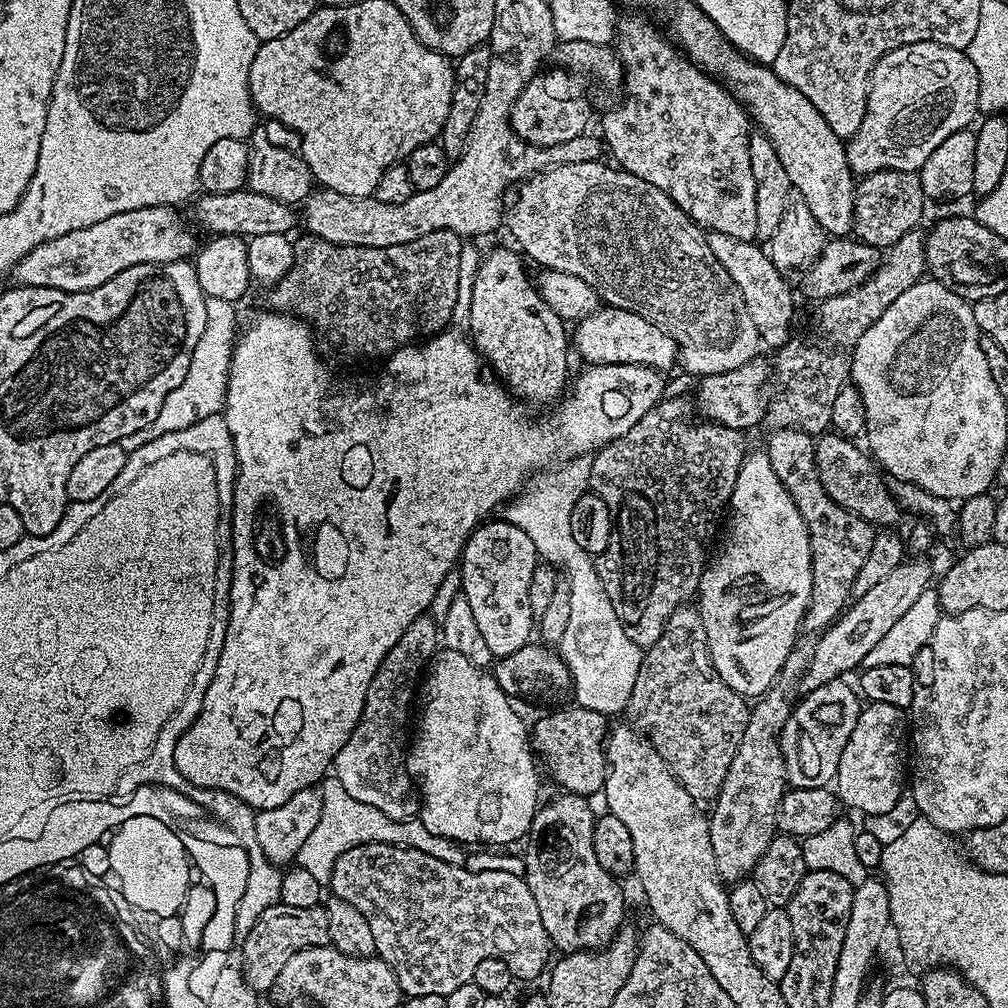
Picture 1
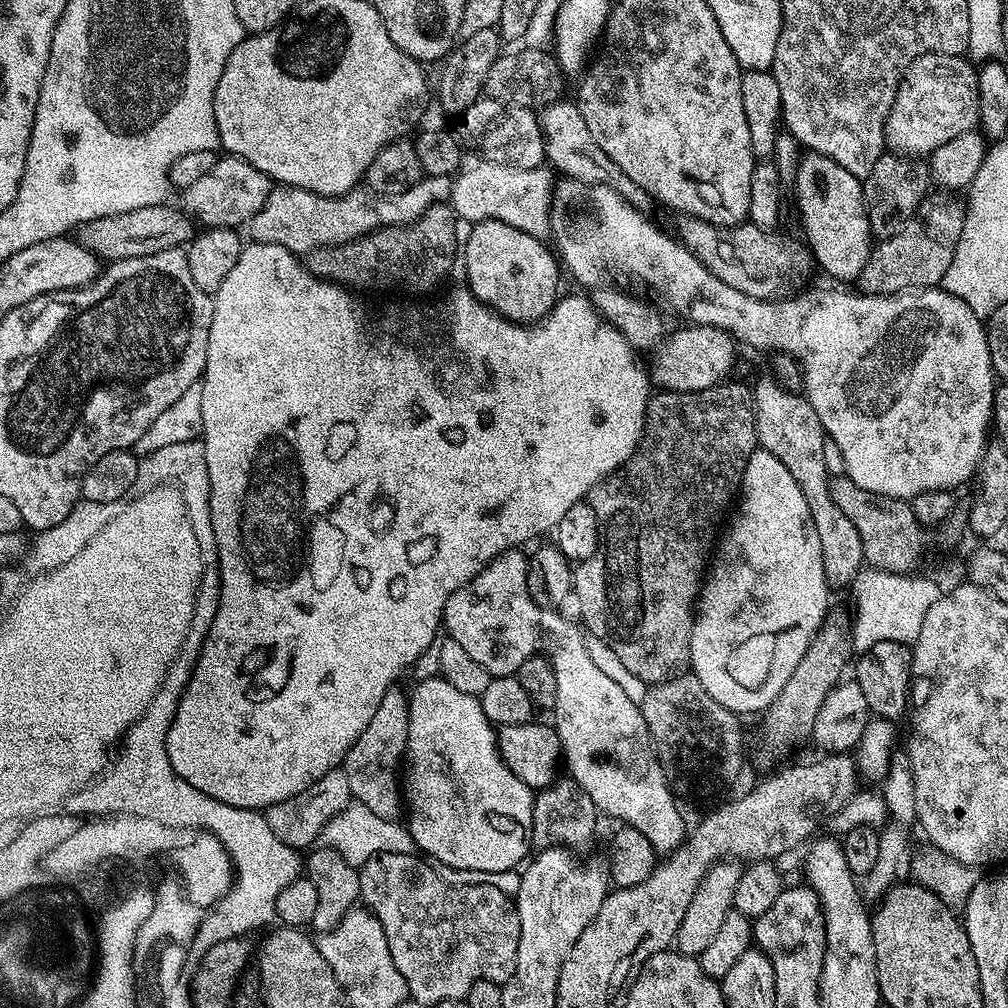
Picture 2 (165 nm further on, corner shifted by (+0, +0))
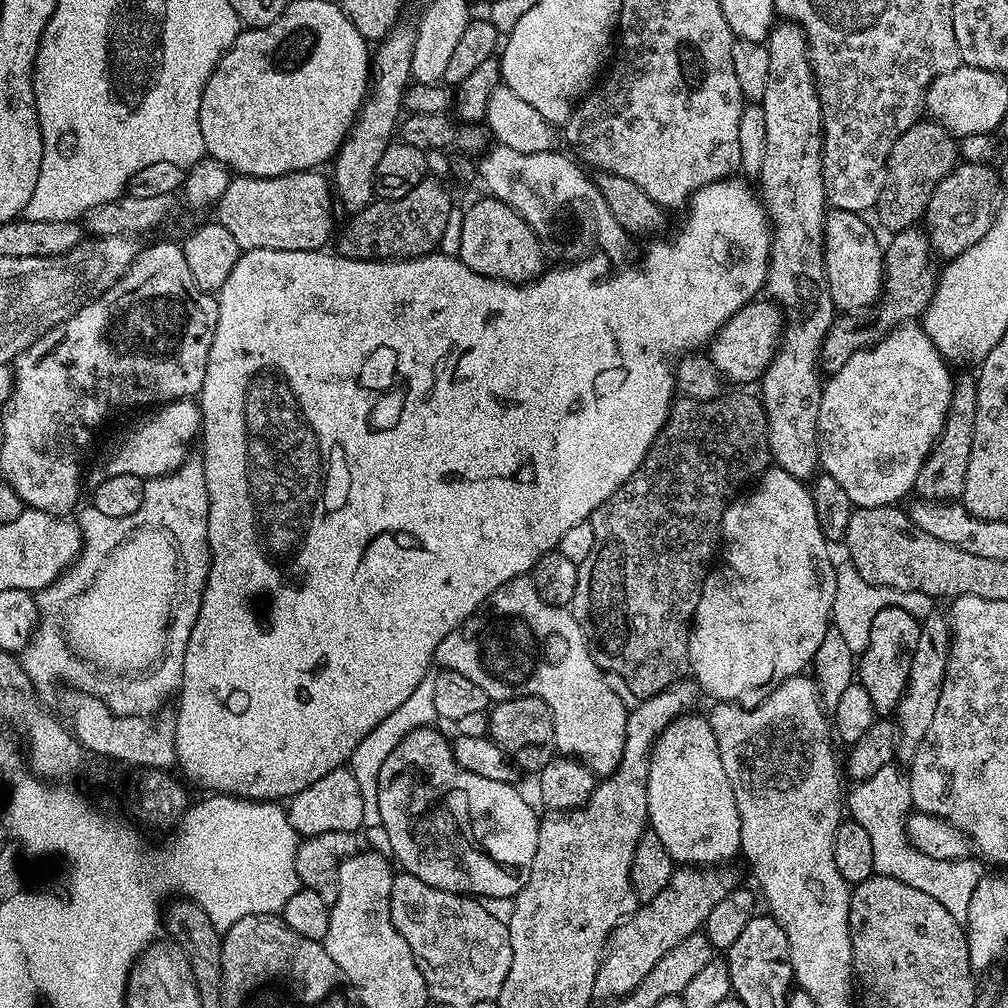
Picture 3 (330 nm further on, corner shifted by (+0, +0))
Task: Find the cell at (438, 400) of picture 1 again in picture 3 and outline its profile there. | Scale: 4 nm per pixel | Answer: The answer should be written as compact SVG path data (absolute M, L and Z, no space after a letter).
M744 178L719 180L710 186L702 186L692 195L688 217L680 224L680 229L669 240L656 240L644 252L644 261L640 268L624 268L613 276L600 276L600 268L592 262L572 262L567 266L556 266L556 269L545 271L544 275L528 281L527 284L512 284L508 280L486 278L482 274L474 274L470 266L466 266L455 256L429 254L413 260L351 260L332 250L244 250L241 251L234 270L230 270L230 278L220 288L218 299L218 326L214 334L214 342L210 346L210 358L206 366L206 382L202 382L202 390L198 397L202 419L202 459L206 470L206 490L208 491L208 553L212 556L212 564L208 567L206 586L202 594L202 606L198 610L198 618L194 622L194 630L190 630L190 642L186 642L186 658L184 659L184 677L178 689L180 706L174 711L176 722L176 764L192 780L197 780L204 788L212 788L213 793L226 796L238 796L242 800L267 800L284 802L298 795L306 786L314 786L318 778L330 774L330 770L345 767L348 759L357 755L362 738L386 718L386 714L394 714L410 694L418 687L418 682L430 674L428 667L433 667L438 650L438 642L450 634L463 620L470 618L479 608L506 582L519 576L527 576L537 560L541 560L547 552L559 549L562 534L570 530L570 526L578 526L578 522L589 519L602 502L606 502L618 491L626 481L638 470L638 466L646 458L654 438L662 430L672 409L672 401L677 395L676 370L674 365L681 356L695 353L709 343L722 325L742 306L757 299L761 295L768 277L768 259L772 245L772 230L768 223L768 213L764 209L757 189L748 184Z

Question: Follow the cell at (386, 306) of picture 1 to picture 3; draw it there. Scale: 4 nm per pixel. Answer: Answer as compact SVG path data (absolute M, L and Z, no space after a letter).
M426 178L410 190L410 194L402 194L402 198L390 198L389 200L373 199L340 234L335 237L334 248L337 253L351 260L413 260L419 256L427 256L435 253L441 247L443 235L446 232L446 224L454 209L452 196L443 179Z

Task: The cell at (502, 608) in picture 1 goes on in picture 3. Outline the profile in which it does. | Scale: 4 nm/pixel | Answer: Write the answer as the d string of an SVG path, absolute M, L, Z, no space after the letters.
M531 575L519 576L510 582L506 582L502 586L498 586L498 590L494 590L494 594L490 594L490 598L478 609L470 618L466 618L454 630L450 630L450 634L446 634L446 638L442 638L442 642L438 642L438 650L436 651L435 663L441 669L463 674L464 677L470 678L470 682L475 682L477 686L482 686L482 690L486 690L489 701L499 702L502 700L513 700L519 696L537 696L546 702L546 706L550 706L552 717L554 718L554 734L556 735L556 751L568 757L575 757L597 777L607 778L612 775L612 771L618 766L618 762L622 762L622 750L626 746L626 722L628 721L629 709L625 708L622 698L618 698L618 694L614 694L614 690L610 690L605 673L594 662L594 658L588 649L586 638L582 634L582 630L578 626L578 622L573 618L571 611L567 607L556 608L552 604L546 603L538 594L538 590L534 586Z

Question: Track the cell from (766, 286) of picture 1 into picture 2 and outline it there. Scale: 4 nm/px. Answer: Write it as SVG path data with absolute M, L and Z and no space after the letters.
M561 98L553 104L547 104L541 107L538 112L541 132L544 135L544 155L547 163L561 177L570 180L580 180L584 184L605 184L608 188L614 189L615 192L623 198L628 204L641 210L647 209L650 204L650 197L638 182L626 178L622 170L614 162L610 162L610 157L606 155L606 150L594 142L594 134L586 127L586 121L582 118L582 110L574 102L567 104L567 99Z

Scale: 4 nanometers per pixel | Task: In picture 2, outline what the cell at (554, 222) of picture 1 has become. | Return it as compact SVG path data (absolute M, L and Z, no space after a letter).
M481 159L479 163L472 164L469 168L467 165L452 180L450 203L457 217L473 222L497 220L506 222L506 226L518 226L518 230L526 230L526 234L531 236L547 237L552 226L553 169L541 166L522 170L485 159Z

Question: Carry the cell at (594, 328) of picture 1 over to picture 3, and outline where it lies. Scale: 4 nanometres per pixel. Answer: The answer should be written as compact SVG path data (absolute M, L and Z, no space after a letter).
M768 298L750 301L742 310L729 318L710 341L710 359L713 366L720 371L721 377L732 384L755 385L770 366L780 338L784 334L786 317L779 304Z

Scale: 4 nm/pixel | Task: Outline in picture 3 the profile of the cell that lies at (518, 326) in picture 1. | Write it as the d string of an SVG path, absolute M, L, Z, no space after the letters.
M491 198L483 199L476 201L470 208L463 209L461 248L458 259L466 266L470 266L470 270L474 270L474 274L482 274L486 278L494 278L495 280L508 280L512 284L527 284L537 276L544 275L546 253L544 247L538 242L534 230L530 230L526 221L506 202Z

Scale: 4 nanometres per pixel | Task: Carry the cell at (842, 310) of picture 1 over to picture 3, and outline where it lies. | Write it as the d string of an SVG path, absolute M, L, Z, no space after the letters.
M957 163L955 168L938 182L926 213L926 231L933 253L941 261L952 260L958 254L970 250L990 230L996 217L1002 181L992 164Z

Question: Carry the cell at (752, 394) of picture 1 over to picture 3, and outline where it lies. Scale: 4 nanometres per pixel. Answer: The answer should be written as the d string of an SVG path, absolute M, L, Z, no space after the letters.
M913 226L895 233L891 239L889 244L883 245L884 287L878 306L873 307L867 314L846 312L837 315L832 321L822 349L822 368L825 373L842 370L842 366L846 366L846 361L858 354L858 350L877 344L887 332L893 332L901 324L923 317L934 298L938 268L932 265L934 253L928 242L927 231L923 227Z

